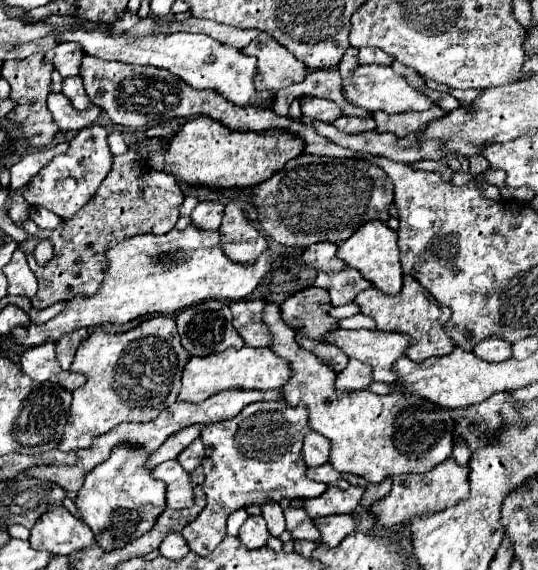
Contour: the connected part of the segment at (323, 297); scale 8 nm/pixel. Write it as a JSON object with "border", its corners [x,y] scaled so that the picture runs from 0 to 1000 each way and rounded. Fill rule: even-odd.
{"border":[[[569,505],[539,519],[524,537],[524,558],[550,579],[565,572],[565,586],[580,596],[599,596],[602,586],[628,575],[628,561],[610,551],[617,530],[602,505]]]}

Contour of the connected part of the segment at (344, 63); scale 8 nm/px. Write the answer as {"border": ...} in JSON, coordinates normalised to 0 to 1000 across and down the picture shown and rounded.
{"border":[[[651,81],[651,84],[647,84],[647,91],[639,95],[639,102],[636,102],[636,105],[632,105],[632,112],[628,112],[628,126],[639,140],[654,137],[654,126],[665,119],[665,102],[662,102],[662,95],[665,95],[665,88]]]}

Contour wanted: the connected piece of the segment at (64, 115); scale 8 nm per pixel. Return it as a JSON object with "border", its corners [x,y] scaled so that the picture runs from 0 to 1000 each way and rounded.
{"border":[[[93,165],[89,189],[112,228],[152,228],[167,221],[186,200],[182,186],[171,186],[160,196],[141,196],[119,165]]]}

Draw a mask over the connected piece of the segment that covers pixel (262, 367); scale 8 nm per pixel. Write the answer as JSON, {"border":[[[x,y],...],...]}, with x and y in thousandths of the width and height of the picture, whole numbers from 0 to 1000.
{"border":[[[420,611],[409,621],[390,621],[383,628],[353,628],[342,656],[338,656],[338,684],[331,702],[346,705],[375,705],[387,695],[413,688],[413,684],[431,684],[439,674],[439,684],[517,684],[524,681],[543,660],[543,642],[513,625],[502,611]]]}

